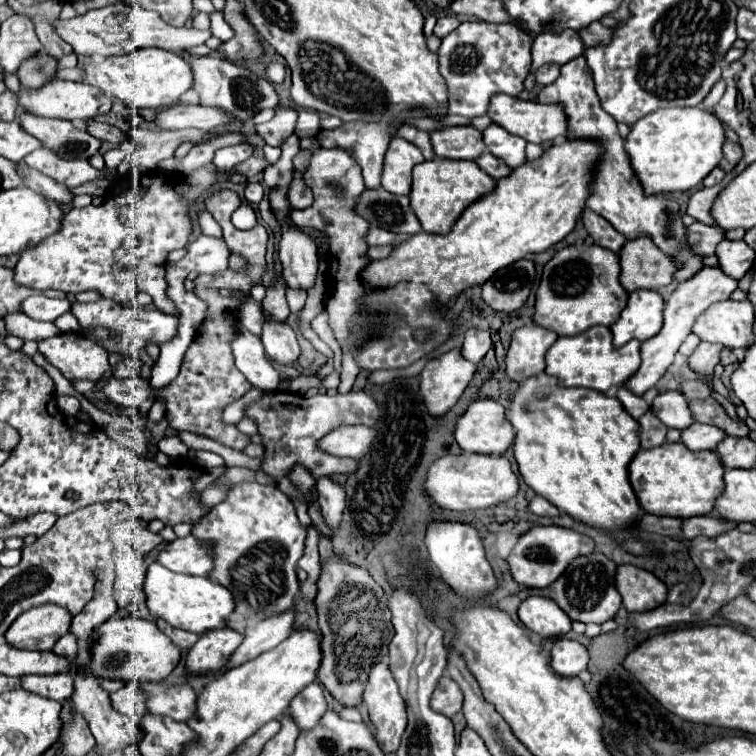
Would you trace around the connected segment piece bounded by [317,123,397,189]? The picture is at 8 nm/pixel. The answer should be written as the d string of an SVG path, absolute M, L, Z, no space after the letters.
M345 123L333 131L321 131L317 137L323 147L353 149L353 155L363 169L365 187L377 189L381 187L383 157L393 139L393 131L397 131L395 123Z

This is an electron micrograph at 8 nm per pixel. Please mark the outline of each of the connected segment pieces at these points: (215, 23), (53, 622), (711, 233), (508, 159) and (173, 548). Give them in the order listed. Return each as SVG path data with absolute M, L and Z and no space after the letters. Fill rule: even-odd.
M213 11L209 17L211 17L211 35L221 41L229 41L233 37L233 27L225 21L223 11Z
M59 605L33 607L7 629L5 639L17 649L49 651L59 637L69 631L71 615Z
M693 223L689 229L689 243L695 253L707 257L715 253L715 247L725 239L725 231L717 229L717 225L705 225L705 223Z
M491 123L483 131L483 141L485 141L487 151L491 155L501 157L501 161L505 161L505 165L509 165L511 169L515 169L517 165L521 165L521 161L525 161L527 141L523 137L517 137L517 135L501 129L495 123Z
M185 537L185 539L175 539L165 545L163 551L159 551L157 561L175 571L175 573L185 573L185 575L209 575L213 569L211 555L207 555L207 549L197 543L195 537Z

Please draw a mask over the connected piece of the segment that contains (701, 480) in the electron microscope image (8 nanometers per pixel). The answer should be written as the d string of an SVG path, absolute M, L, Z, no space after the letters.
M681 443L641 449L629 465L629 481L643 511L681 519L713 513L715 501L723 493L723 473L725 465L715 451L691 451Z

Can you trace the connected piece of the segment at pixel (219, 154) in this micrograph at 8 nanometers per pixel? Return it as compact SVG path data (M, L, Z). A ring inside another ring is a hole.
M239 143L239 145L231 145L231 147L223 147L215 151L215 159L213 163L231 179L231 181L245 181L245 177L233 175L231 167L237 163L243 163L245 159L249 159L253 155L253 145L251 143Z

